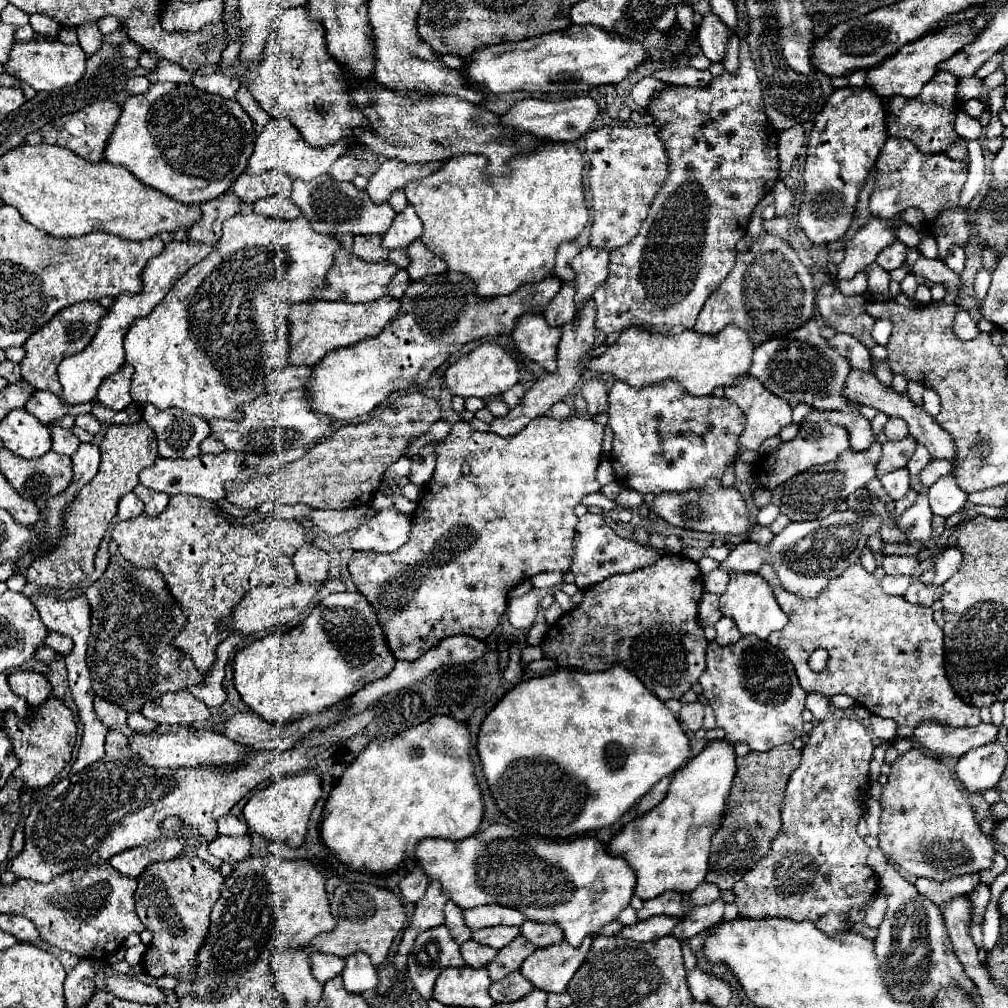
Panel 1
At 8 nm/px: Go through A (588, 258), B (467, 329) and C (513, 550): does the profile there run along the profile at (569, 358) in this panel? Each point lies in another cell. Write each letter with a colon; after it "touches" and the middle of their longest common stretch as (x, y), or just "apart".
A: touches (583, 304)
B: apart
C: touches (518, 431)

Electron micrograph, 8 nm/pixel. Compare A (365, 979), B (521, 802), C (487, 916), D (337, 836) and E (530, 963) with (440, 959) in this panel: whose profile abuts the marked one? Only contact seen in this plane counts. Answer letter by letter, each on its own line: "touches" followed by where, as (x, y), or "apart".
A: apart
B: apart
C: apart
D: apart
E: apart

